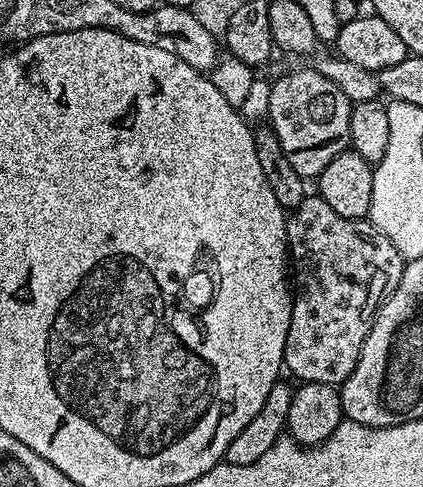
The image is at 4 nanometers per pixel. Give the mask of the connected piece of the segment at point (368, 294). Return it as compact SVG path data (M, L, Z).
M306 195L288 214L285 223L287 253L291 258L291 269L297 272L297 281L292 286L293 310L291 327L287 331L284 368L298 378L298 382L327 383L340 387L355 371L363 343L377 320L377 311L390 286L399 283L406 262L395 251L395 243L387 239L372 221L355 217L344 217L331 207L320 195Z

